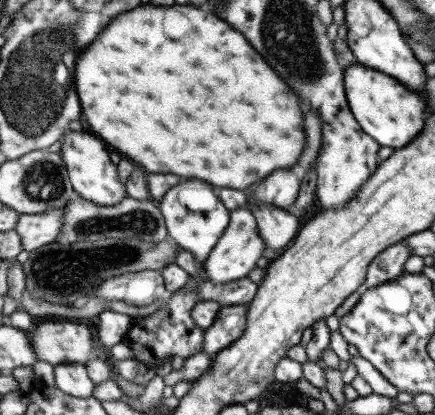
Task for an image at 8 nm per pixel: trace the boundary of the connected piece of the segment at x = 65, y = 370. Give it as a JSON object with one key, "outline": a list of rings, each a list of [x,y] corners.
{"outline":[[[59,363],[53,367],[53,380],[63,394],[73,398],[91,397],[93,384],[83,364]]]}

